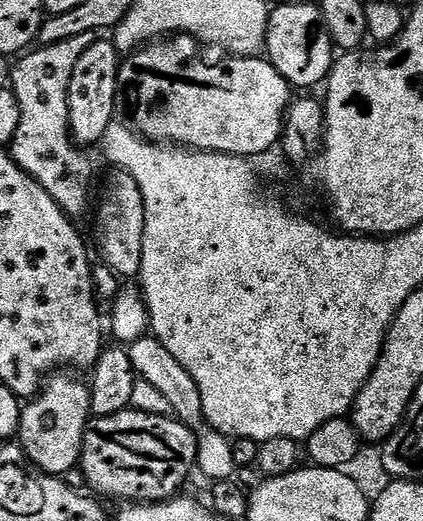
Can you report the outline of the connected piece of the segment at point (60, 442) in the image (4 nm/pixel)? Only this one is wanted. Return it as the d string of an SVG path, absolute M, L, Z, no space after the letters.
M66 374L51 375L45 381L40 395L23 407L17 434L25 459L37 471L59 478L65 477L65 472L70 472L73 468L75 471L79 467L82 459L82 439L86 426L92 419L87 381L62 375Z

